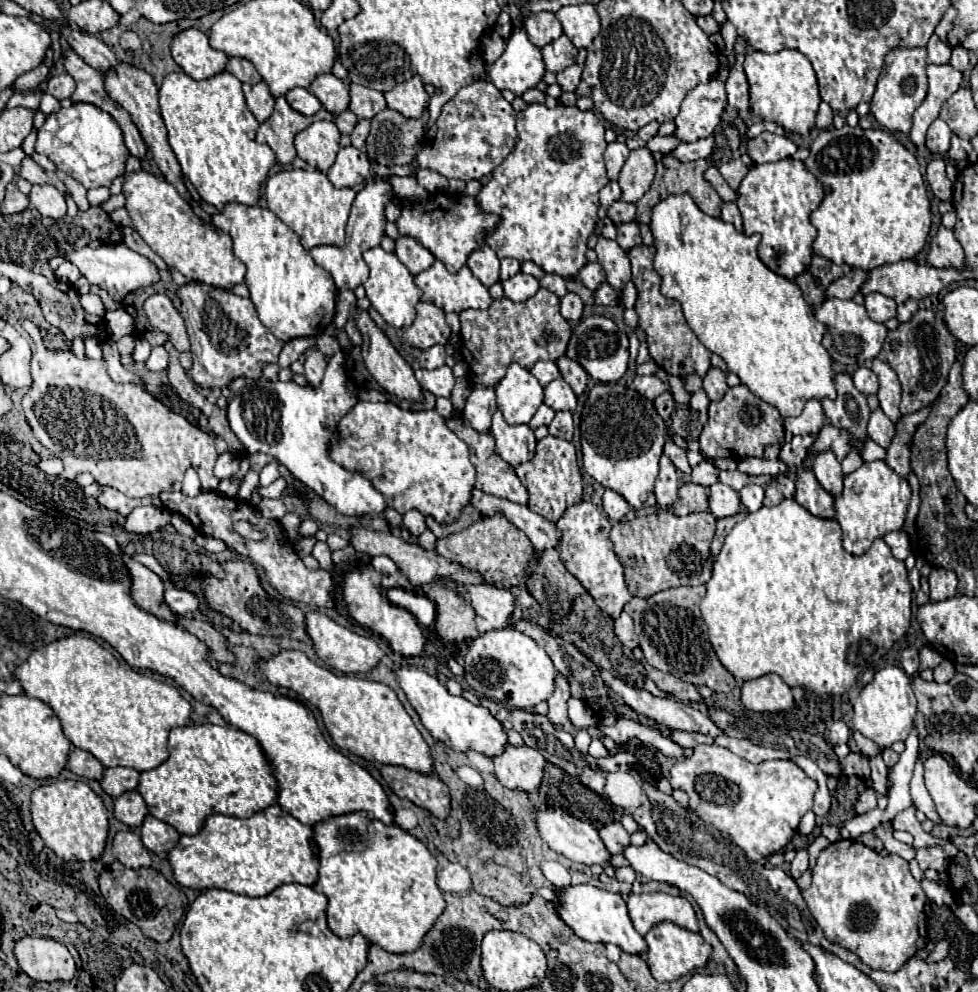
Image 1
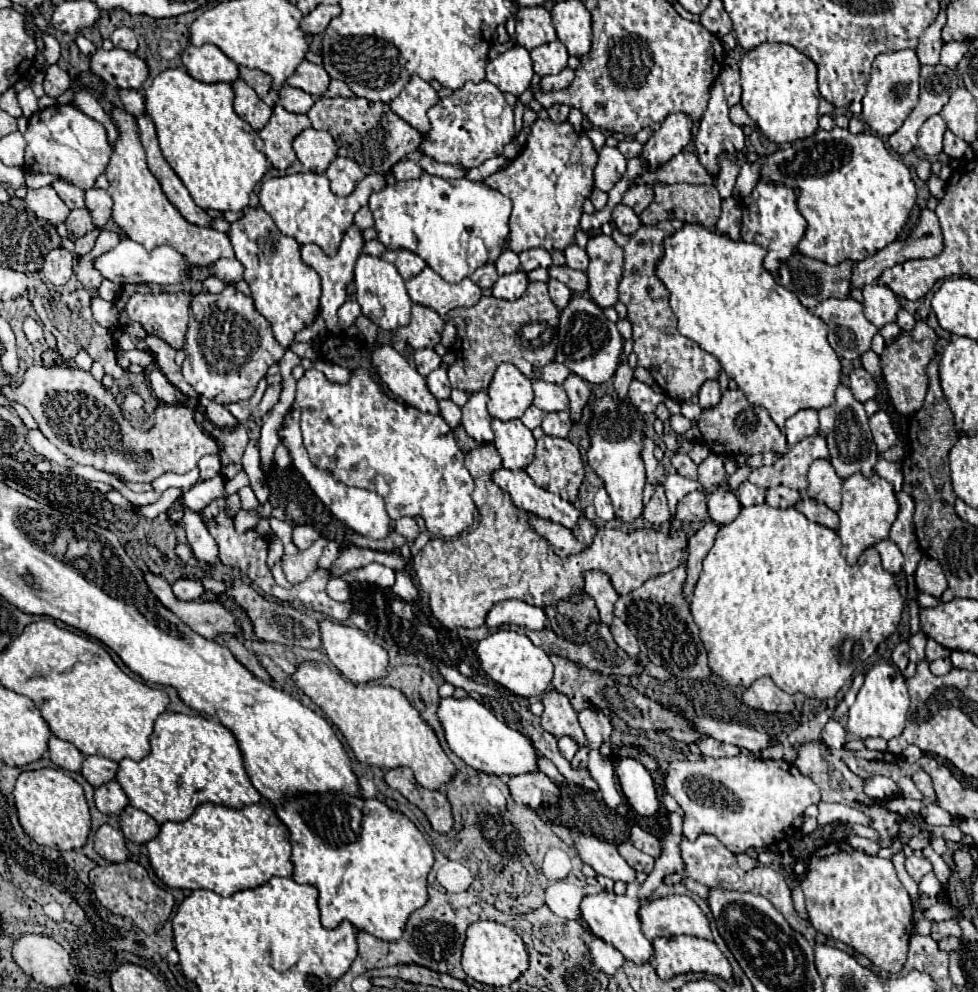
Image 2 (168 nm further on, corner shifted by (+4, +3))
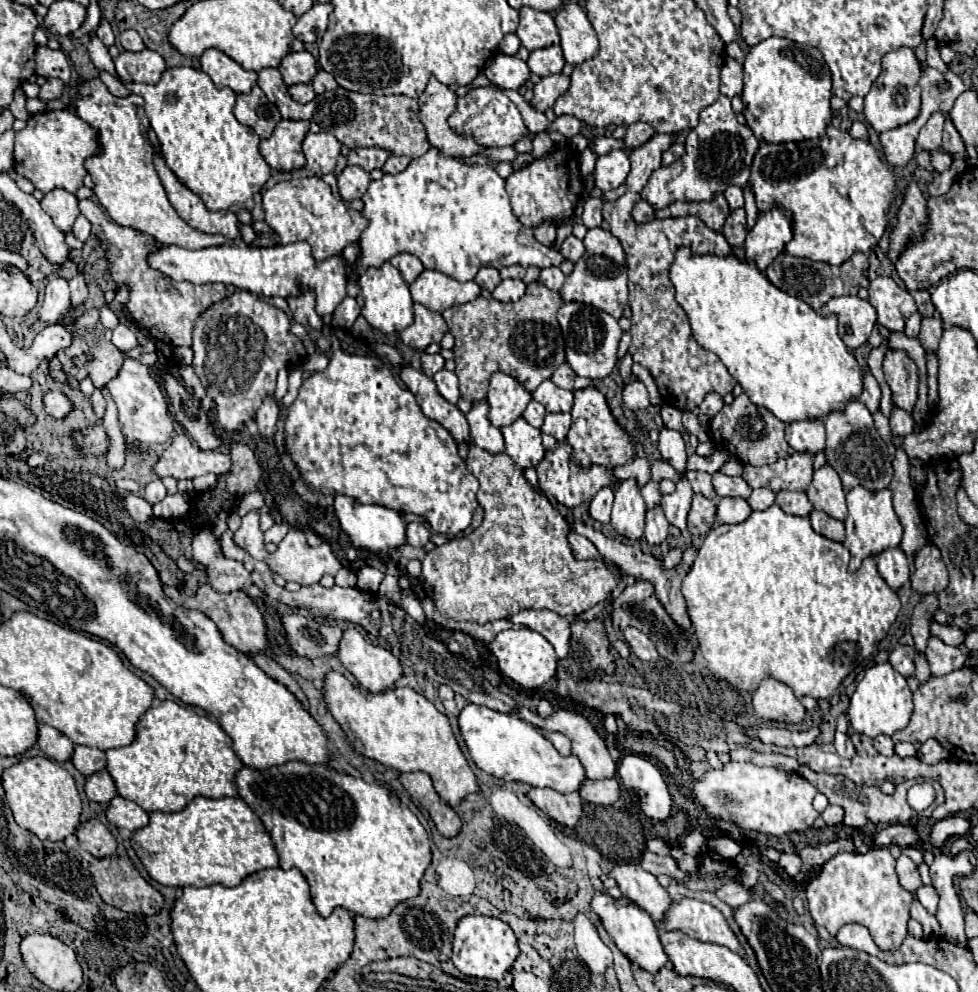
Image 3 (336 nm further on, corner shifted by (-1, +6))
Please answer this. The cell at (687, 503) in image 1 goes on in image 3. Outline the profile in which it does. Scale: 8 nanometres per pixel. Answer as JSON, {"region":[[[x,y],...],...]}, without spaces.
{"region":[[[694,495],[692,509],[688,513],[688,531],[692,535],[706,535],[716,521],[716,503],[704,495]]]}

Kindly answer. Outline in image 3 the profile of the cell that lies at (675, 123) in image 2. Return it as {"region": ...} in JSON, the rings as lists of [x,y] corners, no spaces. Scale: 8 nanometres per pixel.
{"region":[[[656,133],[648,143],[630,153],[630,173],[626,177],[626,193],[612,203],[604,203],[602,215],[610,223],[610,233],[618,237],[626,253],[628,265],[628,287],[630,287],[630,309],[632,309],[632,343],[630,355],[654,377],[662,401],[680,411],[696,409],[708,393],[726,395],[732,393],[736,381],[724,367],[724,363],[710,351],[702,349],[692,337],[688,315],[674,299],[674,285],[668,279],[668,269],[680,247],[688,247],[694,255],[732,255],[732,247],[722,233],[708,229],[698,217],[676,217],[672,223],[636,223],[630,215],[632,207],[640,199],[640,191],[646,185],[650,173],[662,163],[662,153],[668,143],[674,143],[672,135]]]}

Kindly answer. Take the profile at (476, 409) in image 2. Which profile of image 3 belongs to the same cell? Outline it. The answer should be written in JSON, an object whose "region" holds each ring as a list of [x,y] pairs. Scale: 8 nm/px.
{"region":[[[478,401],[472,405],[472,411],[466,415],[472,431],[472,443],[492,455],[504,451],[504,437],[498,427],[488,419],[488,403]]]}

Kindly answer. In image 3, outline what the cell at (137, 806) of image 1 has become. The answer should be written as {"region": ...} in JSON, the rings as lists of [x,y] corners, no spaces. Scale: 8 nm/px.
{"region":[[[102,769],[94,775],[88,775],[86,783],[84,783],[84,791],[86,791],[88,799],[92,799],[96,803],[108,803],[112,797],[116,797],[116,785],[106,769]]]}

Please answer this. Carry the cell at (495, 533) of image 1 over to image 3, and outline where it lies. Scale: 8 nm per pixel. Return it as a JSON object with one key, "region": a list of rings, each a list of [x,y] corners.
{"region":[[[470,445],[466,465],[468,465],[468,471],[472,471],[472,475],[480,481],[478,503],[484,507],[484,521],[482,521],[482,525],[480,525],[478,529],[474,529],[472,533],[464,535],[462,539],[450,539],[446,545],[440,545],[440,547],[432,549],[430,553],[426,553],[426,559],[422,561],[422,575],[420,575],[422,587],[424,587],[426,595],[434,601],[434,605],[438,603],[436,609],[438,609],[442,615],[446,615],[446,617],[450,617],[450,619],[454,619],[454,621],[474,621],[474,623],[508,619],[508,617],[516,615],[516,613],[522,611],[522,609],[550,609],[550,611],[554,611],[554,613],[558,613],[558,615],[562,615],[562,617],[564,617],[564,615],[580,615],[582,611],[594,607],[596,603],[604,601],[604,599],[612,593],[612,589],[614,589],[616,583],[618,583],[616,573],[612,573],[612,571],[610,571],[604,563],[600,563],[600,561],[578,561],[578,559],[574,559],[567,539],[567,535],[571,531],[568,522],[560,515],[560,511],[558,511],[556,507],[550,505],[550,501],[548,501],[544,495],[540,495],[540,493],[524,479],[522,471],[512,463],[512,459],[510,459],[506,453],[492,455],[492,453],[488,453],[488,451],[484,451],[484,449],[476,447],[476,445]]]}

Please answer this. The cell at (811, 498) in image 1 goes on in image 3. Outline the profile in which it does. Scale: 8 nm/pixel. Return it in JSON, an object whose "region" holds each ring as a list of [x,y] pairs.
{"region":[[[812,511],[810,513],[810,523],[812,529],[832,541],[844,541],[844,523],[838,519],[830,519],[828,515],[824,515],[824,511]]]}

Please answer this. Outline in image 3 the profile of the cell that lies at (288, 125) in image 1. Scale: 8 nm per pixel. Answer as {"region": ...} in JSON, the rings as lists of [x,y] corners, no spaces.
{"region":[[[282,119],[272,137],[260,143],[260,155],[264,161],[278,171],[292,171],[304,167],[306,159],[302,153],[302,141],[308,133],[308,121]]]}

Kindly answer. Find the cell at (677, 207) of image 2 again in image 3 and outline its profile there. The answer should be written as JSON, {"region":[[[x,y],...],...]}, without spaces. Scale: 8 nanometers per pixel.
{"region":[[[716,195],[712,201],[704,203],[672,203],[670,207],[672,217],[684,217],[684,215],[696,215],[700,217],[712,231],[722,231],[726,217],[730,215],[730,207],[724,199],[724,195]]]}

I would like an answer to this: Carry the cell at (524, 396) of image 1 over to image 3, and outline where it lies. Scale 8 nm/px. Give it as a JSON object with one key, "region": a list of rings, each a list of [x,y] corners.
{"region":[[[500,371],[494,373],[490,379],[488,397],[486,397],[490,405],[490,413],[488,413],[490,423],[494,427],[506,427],[514,423],[524,413],[524,407],[528,405],[530,399],[532,395],[524,387],[520,387],[516,379]]]}

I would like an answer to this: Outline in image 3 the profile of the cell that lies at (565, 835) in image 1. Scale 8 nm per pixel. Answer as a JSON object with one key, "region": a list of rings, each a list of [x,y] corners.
{"region":[[[616,863],[610,877],[618,881],[622,897],[642,907],[660,927],[660,923],[666,919],[672,899],[668,891],[656,881],[656,877],[644,871],[638,863]]]}

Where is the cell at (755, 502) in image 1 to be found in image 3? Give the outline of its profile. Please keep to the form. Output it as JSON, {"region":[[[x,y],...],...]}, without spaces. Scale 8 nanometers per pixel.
{"region":[[[754,489],[748,503],[754,511],[764,511],[774,503],[774,493],[768,489]]]}

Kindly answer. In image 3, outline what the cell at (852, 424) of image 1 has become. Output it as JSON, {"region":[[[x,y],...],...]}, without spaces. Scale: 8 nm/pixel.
{"region":[[[850,401],[844,411],[834,411],[826,417],[826,461],[836,469],[842,479],[844,491],[852,487],[864,487],[868,491],[882,491],[890,485],[894,477],[888,447],[874,427],[872,413],[860,403]]]}

